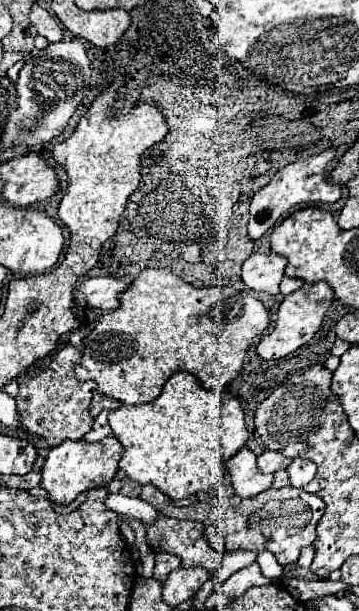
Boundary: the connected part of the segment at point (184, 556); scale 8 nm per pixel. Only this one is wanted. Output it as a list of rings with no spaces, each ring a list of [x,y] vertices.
[[[158,513],[154,523],[146,525],[146,541],[152,551],[166,551],[182,559],[182,567],[204,565],[210,577],[222,565],[222,555],[204,539],[204,525],[198,521],[166,519]]]

